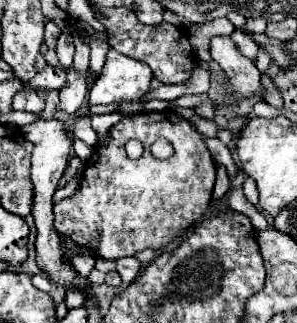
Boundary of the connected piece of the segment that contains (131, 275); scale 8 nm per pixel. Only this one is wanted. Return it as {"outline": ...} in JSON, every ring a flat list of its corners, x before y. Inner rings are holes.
{"outline":[[125,257,116,261,116,271,123,282,131,283,141,271,141,263,134,257]]}

